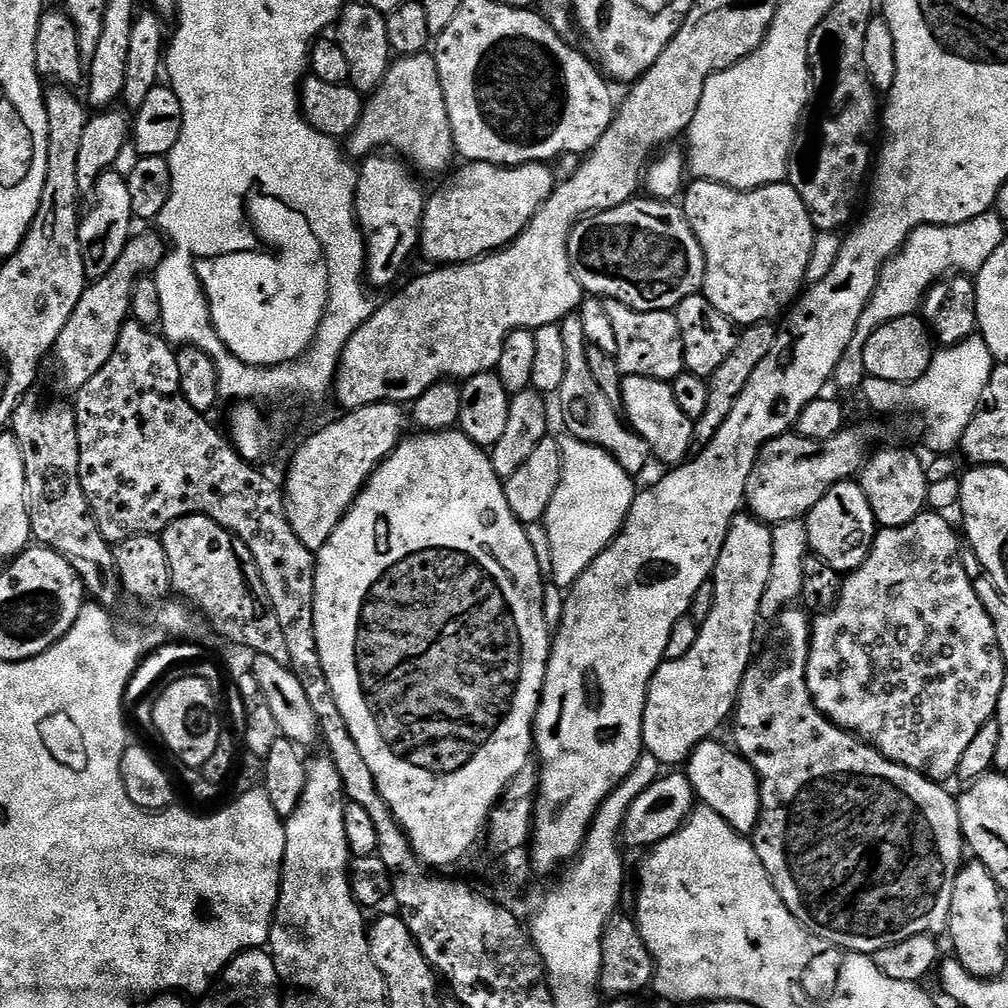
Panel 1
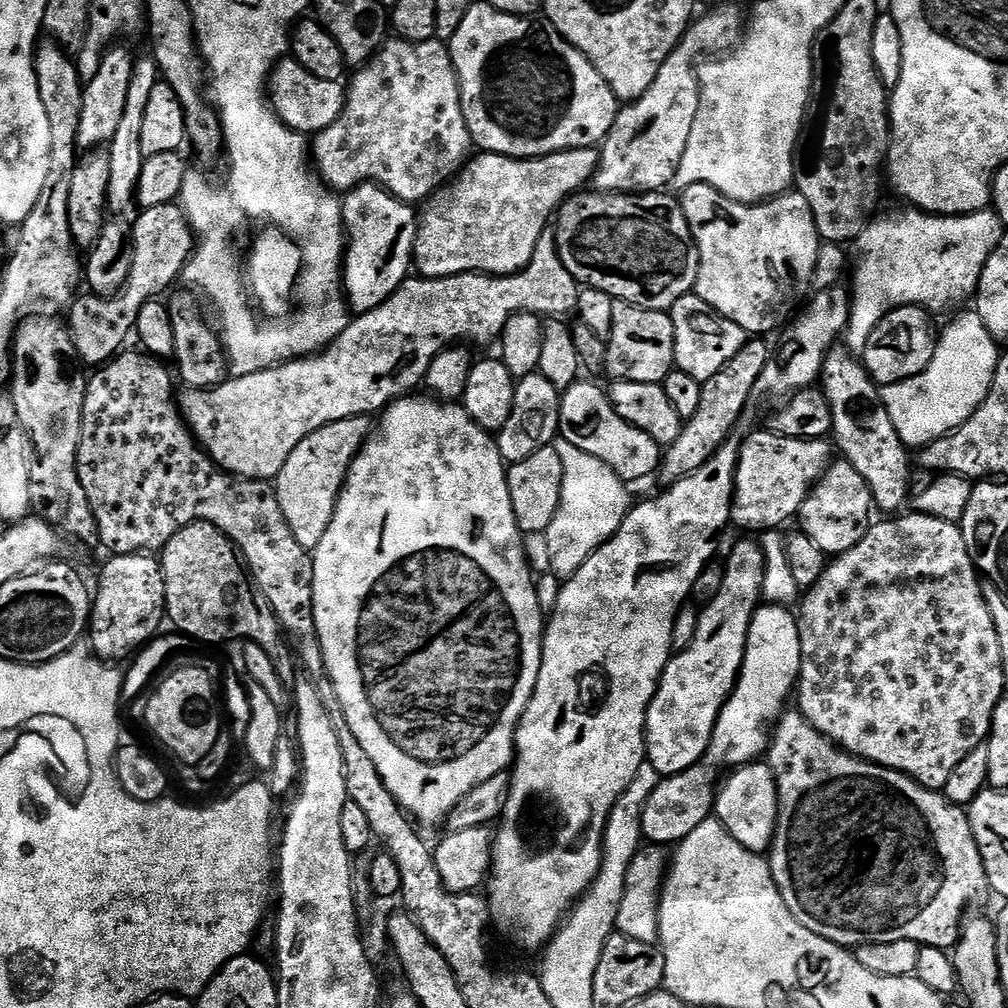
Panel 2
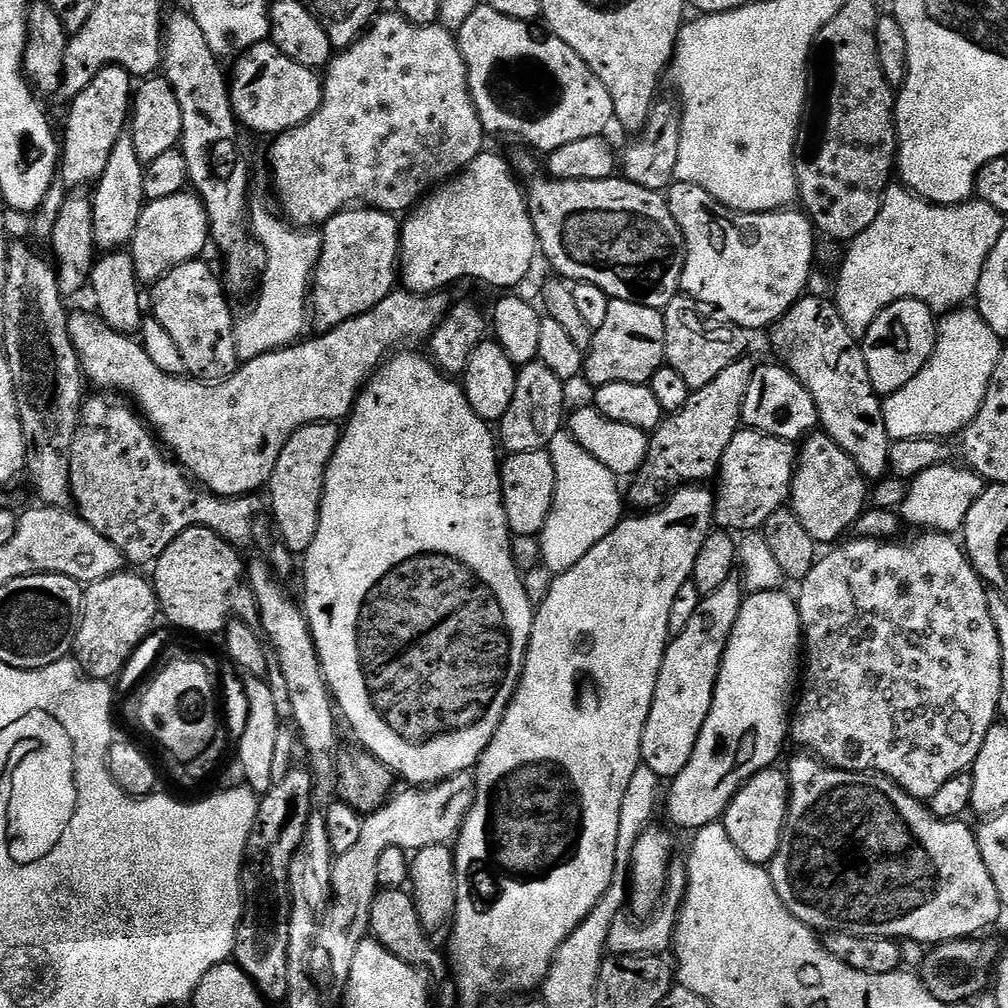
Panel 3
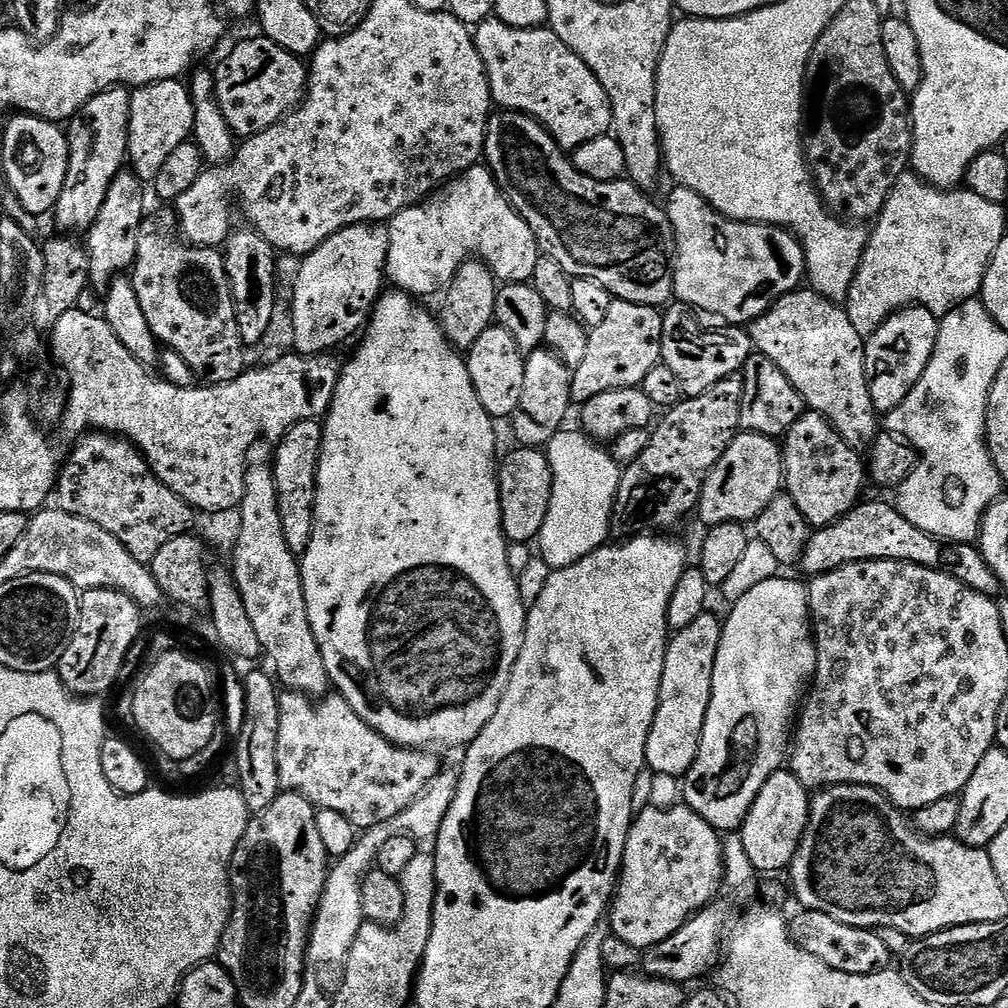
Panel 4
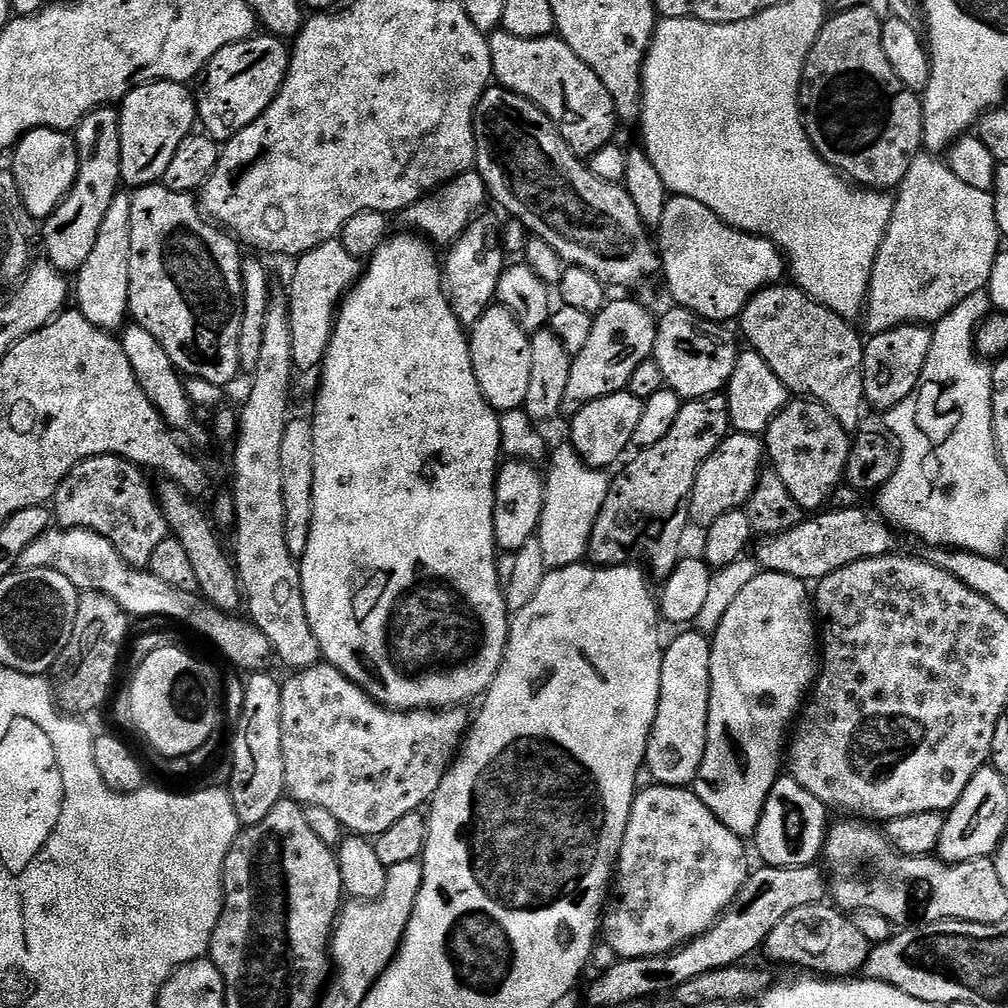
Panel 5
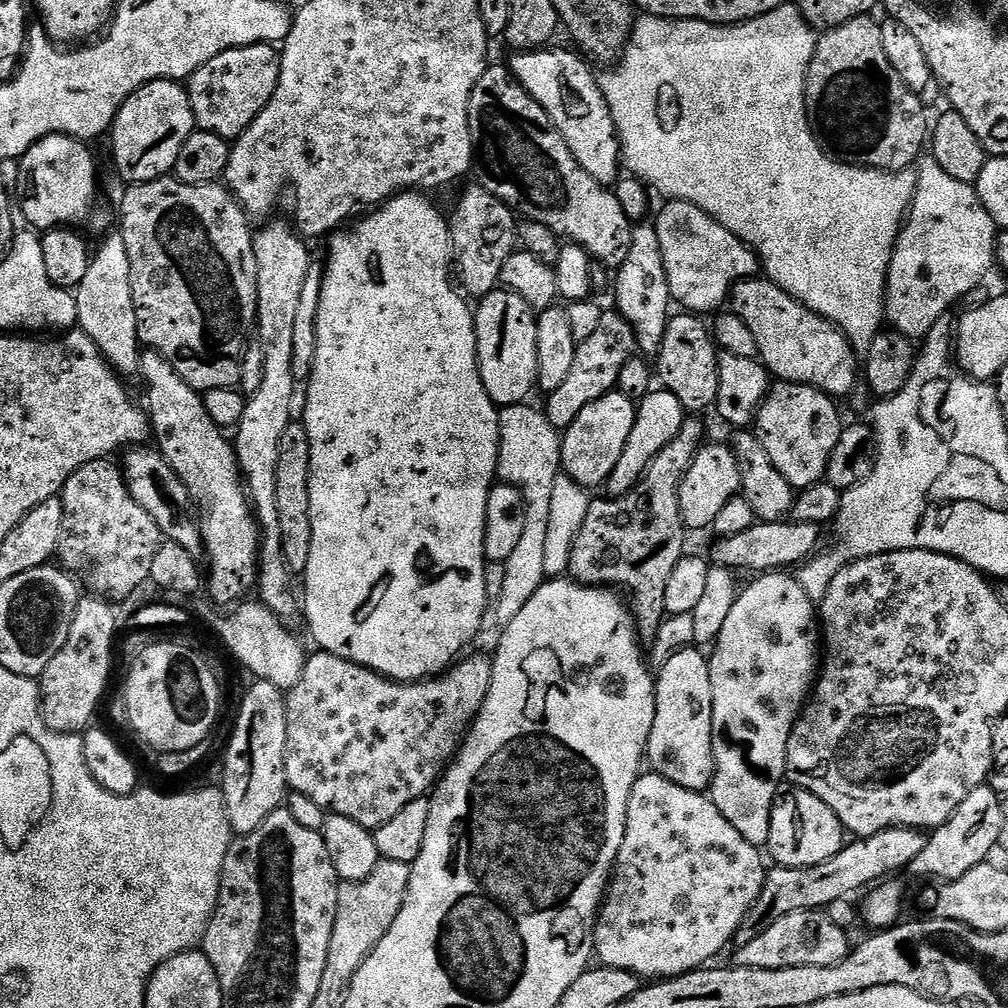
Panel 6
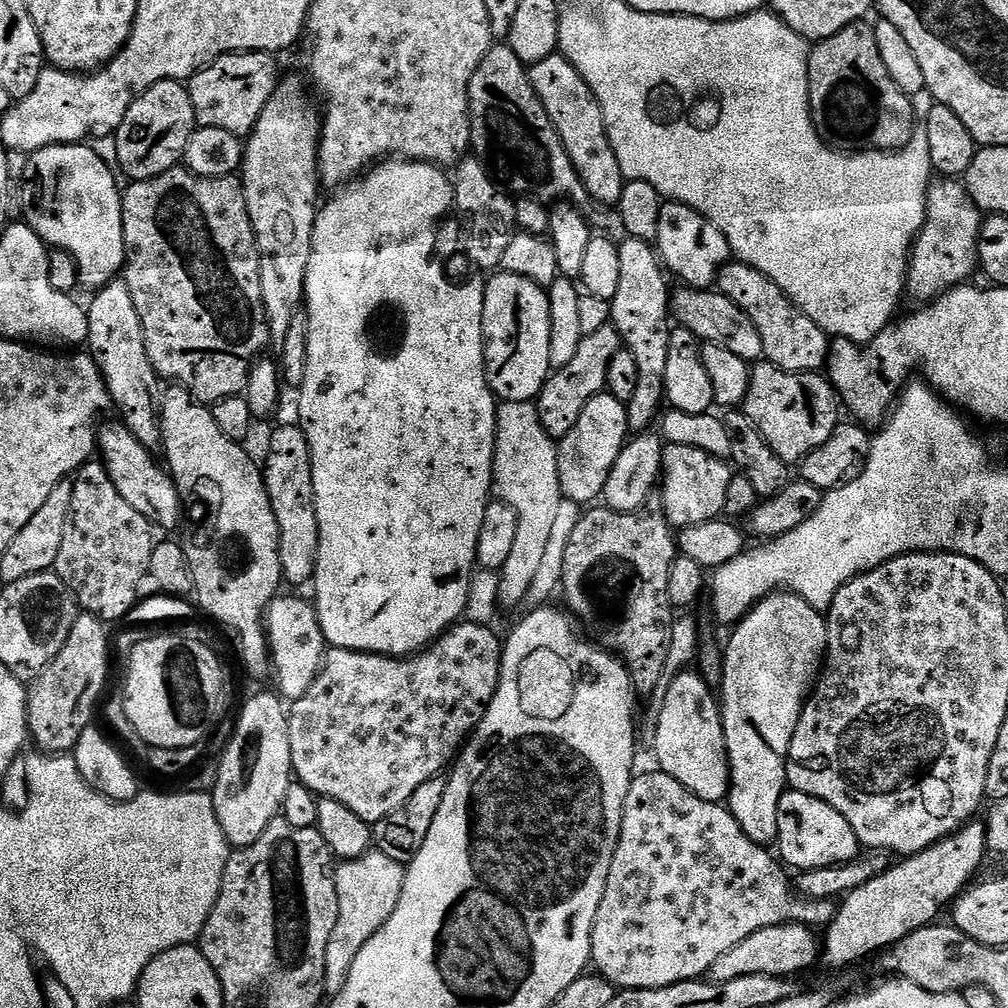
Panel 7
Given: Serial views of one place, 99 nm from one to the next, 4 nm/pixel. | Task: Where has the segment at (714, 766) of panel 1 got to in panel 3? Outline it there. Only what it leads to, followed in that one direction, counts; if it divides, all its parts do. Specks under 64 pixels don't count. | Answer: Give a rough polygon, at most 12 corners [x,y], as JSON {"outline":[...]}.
{"outline":[[763,768],[722,817],[750,862],[767,865],[784,843],[787,771]]}

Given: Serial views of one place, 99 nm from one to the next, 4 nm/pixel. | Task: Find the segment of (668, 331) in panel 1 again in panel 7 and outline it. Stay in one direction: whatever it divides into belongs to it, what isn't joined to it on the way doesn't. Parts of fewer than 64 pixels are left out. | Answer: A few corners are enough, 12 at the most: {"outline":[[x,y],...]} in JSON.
{"outline":[[611,323],[586,334],[534,401],[560,441],[606,389],[622,351]]}

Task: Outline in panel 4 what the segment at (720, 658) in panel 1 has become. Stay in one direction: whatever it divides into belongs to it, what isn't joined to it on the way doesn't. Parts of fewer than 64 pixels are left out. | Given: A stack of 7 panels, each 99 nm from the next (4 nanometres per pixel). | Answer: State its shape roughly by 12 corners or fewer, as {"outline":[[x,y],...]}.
{"outline":[[721,617],[669,639],[644,755],[683,777],[710,706]]}

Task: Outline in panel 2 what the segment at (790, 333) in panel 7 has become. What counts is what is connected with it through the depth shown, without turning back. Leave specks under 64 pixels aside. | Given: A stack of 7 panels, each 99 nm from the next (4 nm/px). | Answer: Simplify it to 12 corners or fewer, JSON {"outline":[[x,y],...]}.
{"outline":[[847,348],[824,355],[818,384],[830,436],[872,503],[909,499],[909,449],[880,388]]}

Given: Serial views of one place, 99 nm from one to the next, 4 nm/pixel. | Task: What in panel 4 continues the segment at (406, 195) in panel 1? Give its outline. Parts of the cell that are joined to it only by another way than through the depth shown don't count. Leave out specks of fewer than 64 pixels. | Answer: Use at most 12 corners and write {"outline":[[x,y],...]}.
{"outline":[[353,224],[299,261],[292,344],[323,356],[386,288],[388,229]]}

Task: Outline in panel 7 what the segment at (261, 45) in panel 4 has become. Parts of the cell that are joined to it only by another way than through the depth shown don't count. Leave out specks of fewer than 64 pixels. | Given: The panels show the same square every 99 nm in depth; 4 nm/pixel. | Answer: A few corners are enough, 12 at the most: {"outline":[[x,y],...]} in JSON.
{"outline":[[229,52],[187,81],[201,128],[246,138],[276,89],[271,52]]}

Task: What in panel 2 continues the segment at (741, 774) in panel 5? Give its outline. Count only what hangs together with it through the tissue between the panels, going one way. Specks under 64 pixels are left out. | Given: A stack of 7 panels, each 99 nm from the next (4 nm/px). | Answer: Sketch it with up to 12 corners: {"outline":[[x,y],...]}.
{"outline":[[752,615],[736,689],[703,760],[646,802],[649,845],[675,846],[713,815],[716,772],[767,753],[797,687],[800,625]]}

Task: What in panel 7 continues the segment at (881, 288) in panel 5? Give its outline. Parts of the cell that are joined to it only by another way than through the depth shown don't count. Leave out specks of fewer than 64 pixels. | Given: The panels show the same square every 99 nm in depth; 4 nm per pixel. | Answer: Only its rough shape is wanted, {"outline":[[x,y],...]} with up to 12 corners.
{"outline":[[937,179],[908,262],[907,295],[931,302],[978,268],[982,213]]}

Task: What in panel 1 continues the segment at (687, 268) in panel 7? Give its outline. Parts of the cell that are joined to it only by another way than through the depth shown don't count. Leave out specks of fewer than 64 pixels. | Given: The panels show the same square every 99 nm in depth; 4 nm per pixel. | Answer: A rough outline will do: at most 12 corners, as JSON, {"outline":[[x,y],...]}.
{"outline":[[696,178],[682,207],[702,295],[772,322],[808,279],[816,227],[785,182]]}

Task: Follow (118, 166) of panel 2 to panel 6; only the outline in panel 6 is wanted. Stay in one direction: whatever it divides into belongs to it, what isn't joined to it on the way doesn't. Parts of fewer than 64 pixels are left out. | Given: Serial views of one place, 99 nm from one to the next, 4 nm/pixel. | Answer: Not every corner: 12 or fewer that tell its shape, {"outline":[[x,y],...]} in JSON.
{"outline":[[95,249],[75,289],[79,331],[121,377],[140,371],[130,254]]}

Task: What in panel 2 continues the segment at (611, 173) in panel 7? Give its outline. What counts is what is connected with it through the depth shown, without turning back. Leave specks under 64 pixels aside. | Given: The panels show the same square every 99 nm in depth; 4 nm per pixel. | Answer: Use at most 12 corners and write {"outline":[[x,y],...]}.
{"outline":[[547,22],[447,41],[481,153],[603,145],[621,101]]}

